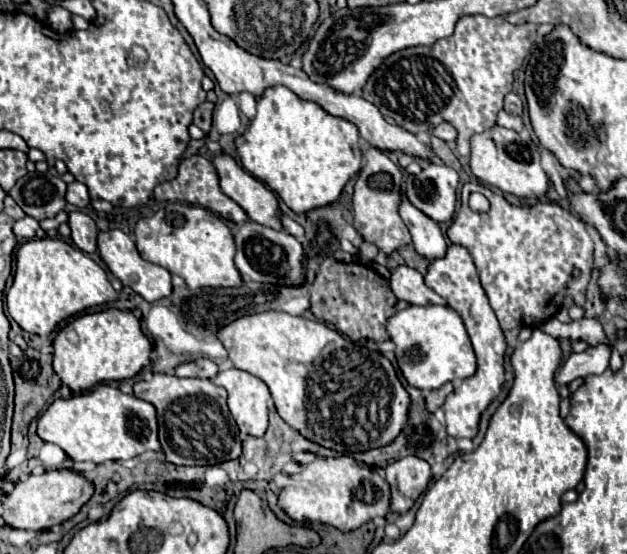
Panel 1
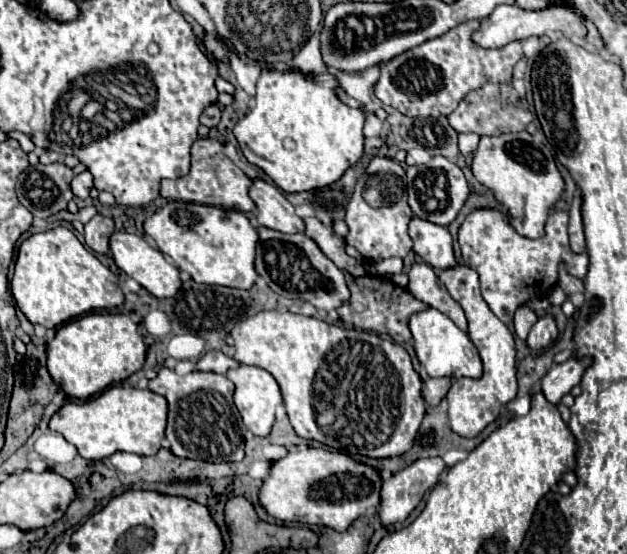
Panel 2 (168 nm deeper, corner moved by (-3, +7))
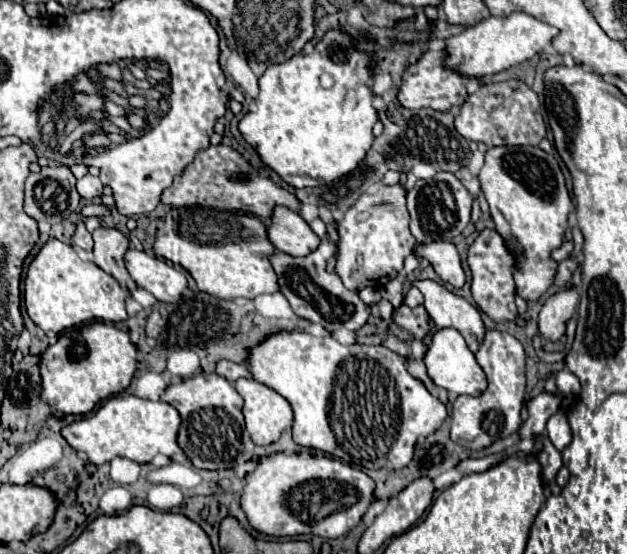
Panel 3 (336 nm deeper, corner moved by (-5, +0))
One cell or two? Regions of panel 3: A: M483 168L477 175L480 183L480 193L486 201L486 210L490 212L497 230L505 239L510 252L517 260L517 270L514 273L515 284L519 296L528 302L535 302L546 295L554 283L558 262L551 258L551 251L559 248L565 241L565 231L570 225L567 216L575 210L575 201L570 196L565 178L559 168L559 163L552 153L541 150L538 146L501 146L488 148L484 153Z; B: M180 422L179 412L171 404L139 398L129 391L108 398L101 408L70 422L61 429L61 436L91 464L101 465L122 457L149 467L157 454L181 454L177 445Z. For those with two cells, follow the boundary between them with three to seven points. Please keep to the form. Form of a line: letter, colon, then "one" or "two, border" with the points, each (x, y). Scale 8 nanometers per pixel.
A: one
B: one

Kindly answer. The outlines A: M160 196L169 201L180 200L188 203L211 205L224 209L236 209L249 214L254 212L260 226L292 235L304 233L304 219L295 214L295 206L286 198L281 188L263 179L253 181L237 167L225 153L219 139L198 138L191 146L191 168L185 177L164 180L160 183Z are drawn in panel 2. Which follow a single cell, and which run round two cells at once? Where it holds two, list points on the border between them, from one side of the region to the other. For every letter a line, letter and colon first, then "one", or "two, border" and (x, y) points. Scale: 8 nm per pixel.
A: two, border (253, 181), (248, 194), (255, 205), (255, 212)

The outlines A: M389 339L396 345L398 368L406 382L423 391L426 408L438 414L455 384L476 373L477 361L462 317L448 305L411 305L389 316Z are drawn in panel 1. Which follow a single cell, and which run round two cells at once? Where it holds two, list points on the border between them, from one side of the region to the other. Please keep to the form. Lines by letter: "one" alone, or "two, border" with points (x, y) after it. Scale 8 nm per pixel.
A: two, border (454, 384), (446, 381), (436, 389), (427, 391), (424, 394)

